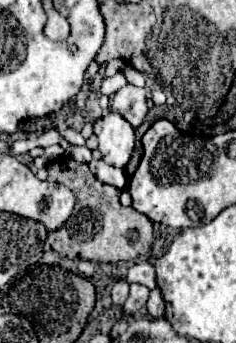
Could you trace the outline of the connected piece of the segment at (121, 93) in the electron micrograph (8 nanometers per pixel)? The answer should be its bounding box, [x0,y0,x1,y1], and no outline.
[112,84,148,128]

